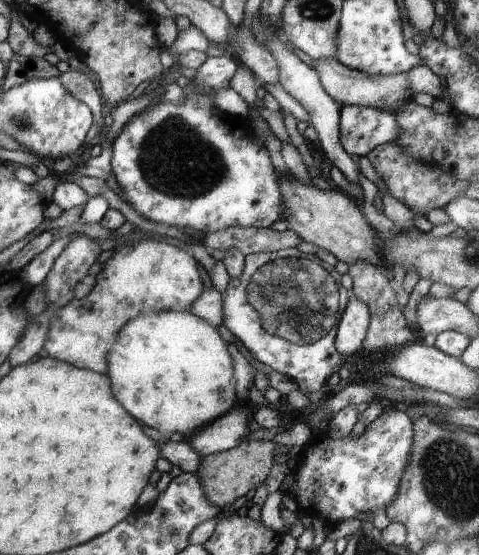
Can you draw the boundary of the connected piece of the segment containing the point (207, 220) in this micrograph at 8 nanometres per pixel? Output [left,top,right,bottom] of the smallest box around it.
[112,54,285,235]

